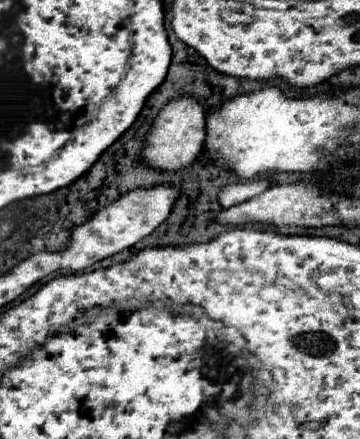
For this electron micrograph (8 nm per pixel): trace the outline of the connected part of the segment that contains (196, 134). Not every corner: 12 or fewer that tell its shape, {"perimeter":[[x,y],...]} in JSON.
{"perimeter":[[196,98],[170,100],[158,114],[146,164],[180,170],[206,136]]}

